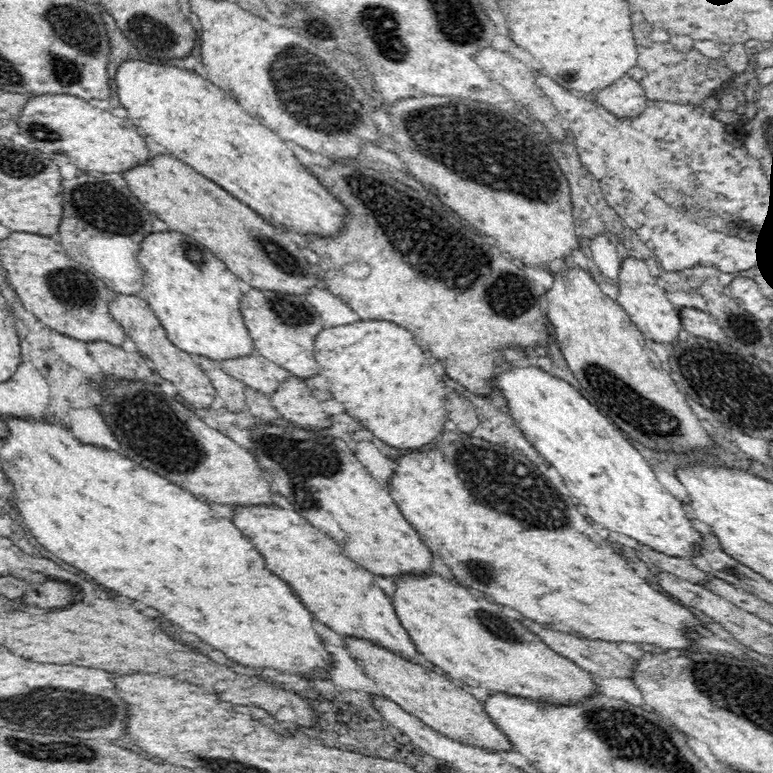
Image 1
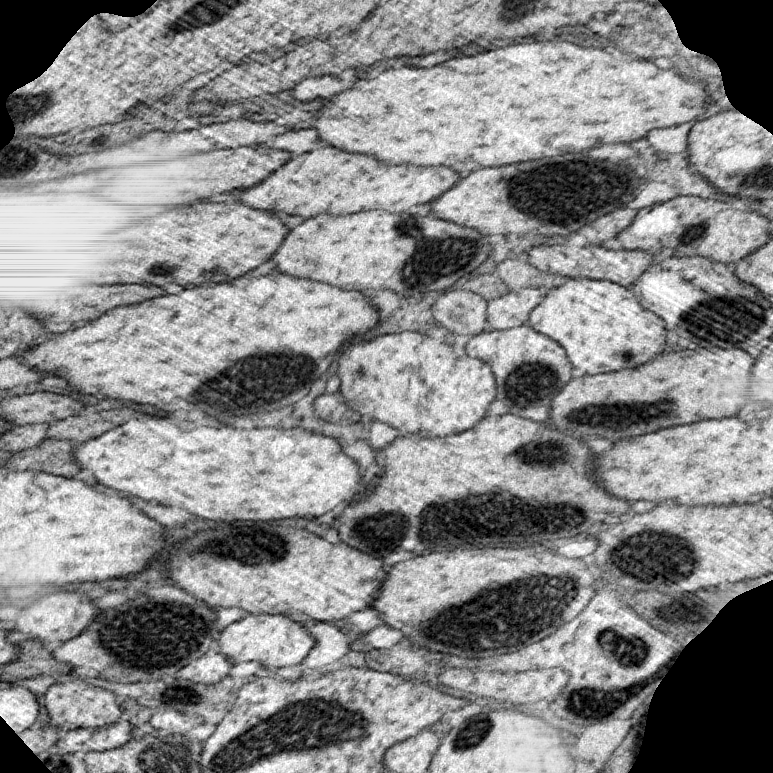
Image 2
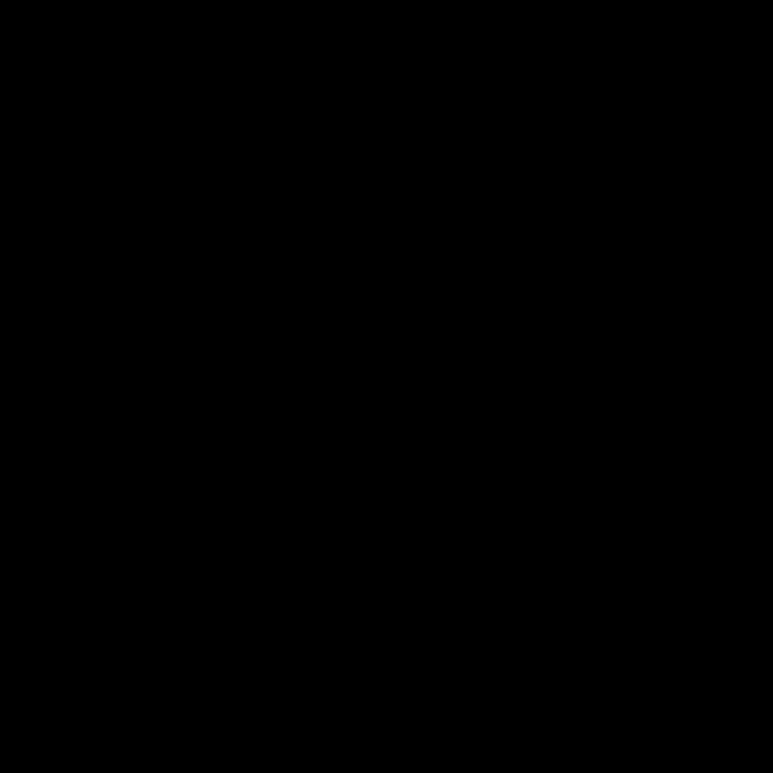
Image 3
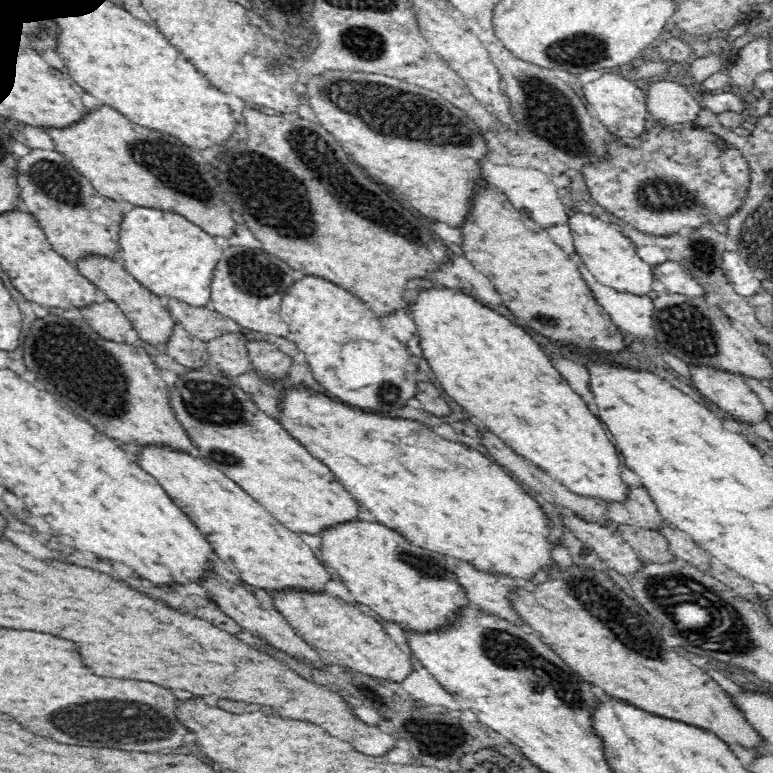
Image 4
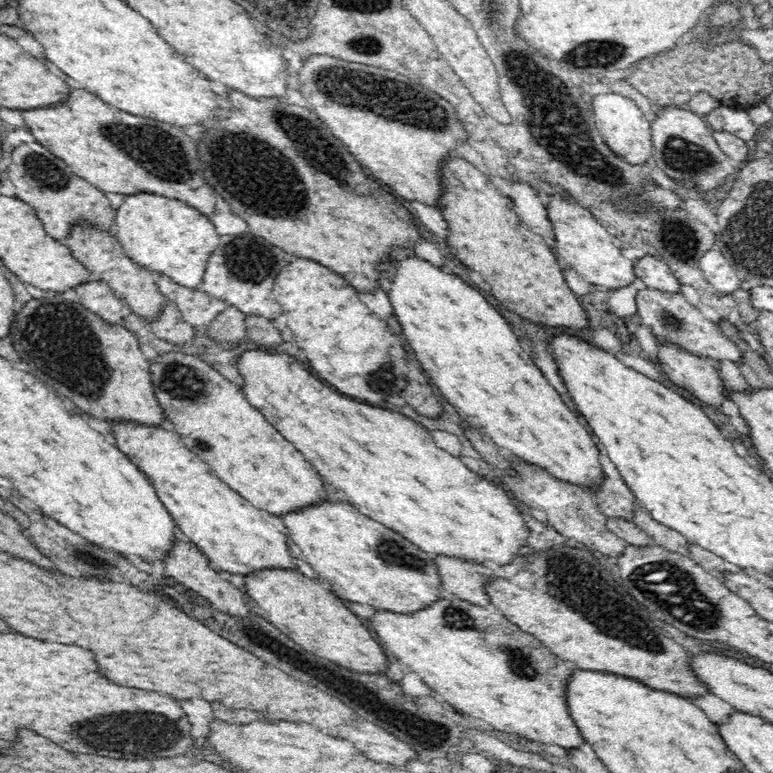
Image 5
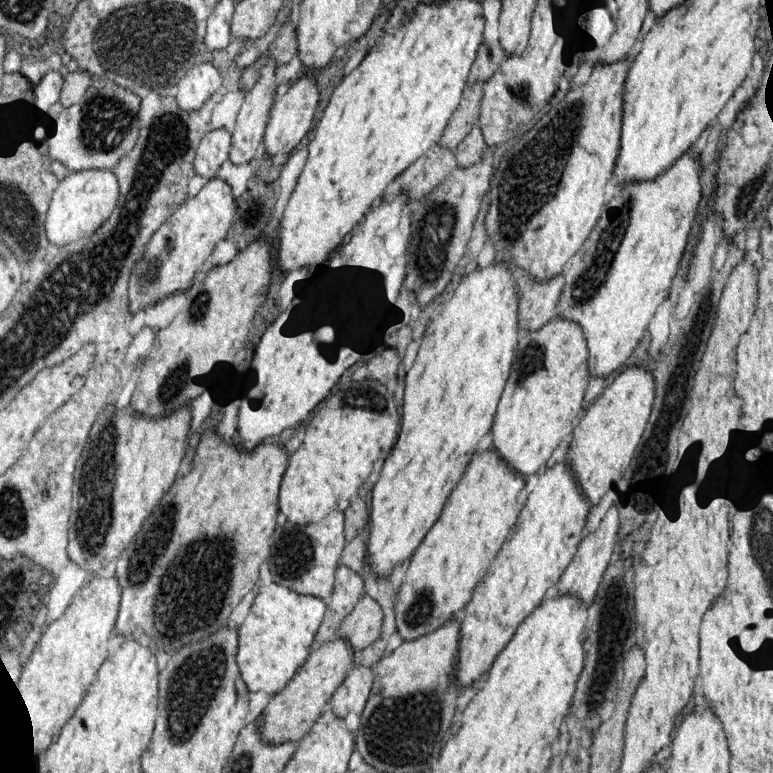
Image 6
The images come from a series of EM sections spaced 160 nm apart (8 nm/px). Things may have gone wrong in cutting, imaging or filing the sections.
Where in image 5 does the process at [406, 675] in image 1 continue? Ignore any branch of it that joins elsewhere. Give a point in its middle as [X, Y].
[296, 604]

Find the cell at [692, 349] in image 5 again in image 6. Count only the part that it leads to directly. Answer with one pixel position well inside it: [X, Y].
[251, 126]

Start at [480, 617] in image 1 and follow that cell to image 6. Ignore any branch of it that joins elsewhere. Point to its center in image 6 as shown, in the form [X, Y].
[542, 399]

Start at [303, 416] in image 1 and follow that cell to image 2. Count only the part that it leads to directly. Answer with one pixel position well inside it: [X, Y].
[463, 312]

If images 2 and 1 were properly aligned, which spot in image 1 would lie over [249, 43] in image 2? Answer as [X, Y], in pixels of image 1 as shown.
[273, 737]

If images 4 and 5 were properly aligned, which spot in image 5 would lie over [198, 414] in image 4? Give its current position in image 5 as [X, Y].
[193, 406]

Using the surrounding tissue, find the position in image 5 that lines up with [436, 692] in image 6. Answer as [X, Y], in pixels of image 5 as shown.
[79, 372]

